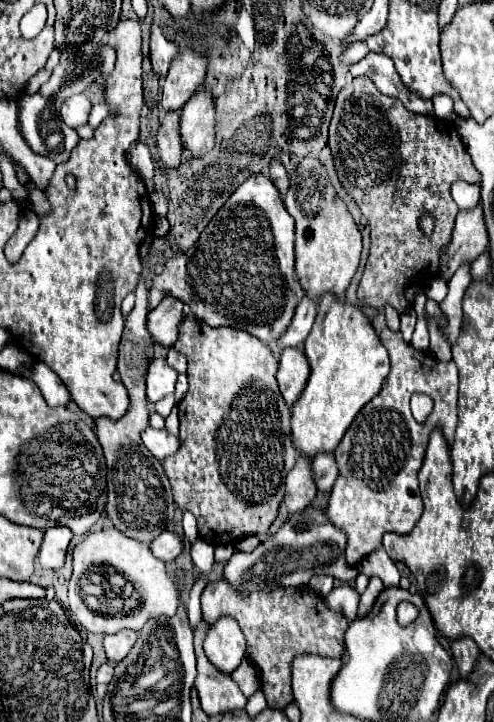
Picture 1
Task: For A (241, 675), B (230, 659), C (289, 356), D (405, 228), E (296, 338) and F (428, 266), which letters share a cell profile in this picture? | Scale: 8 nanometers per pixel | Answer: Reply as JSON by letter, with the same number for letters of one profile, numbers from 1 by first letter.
{"A":1,"B":2,"C":3,"D":4,"E":5,"F":4}

